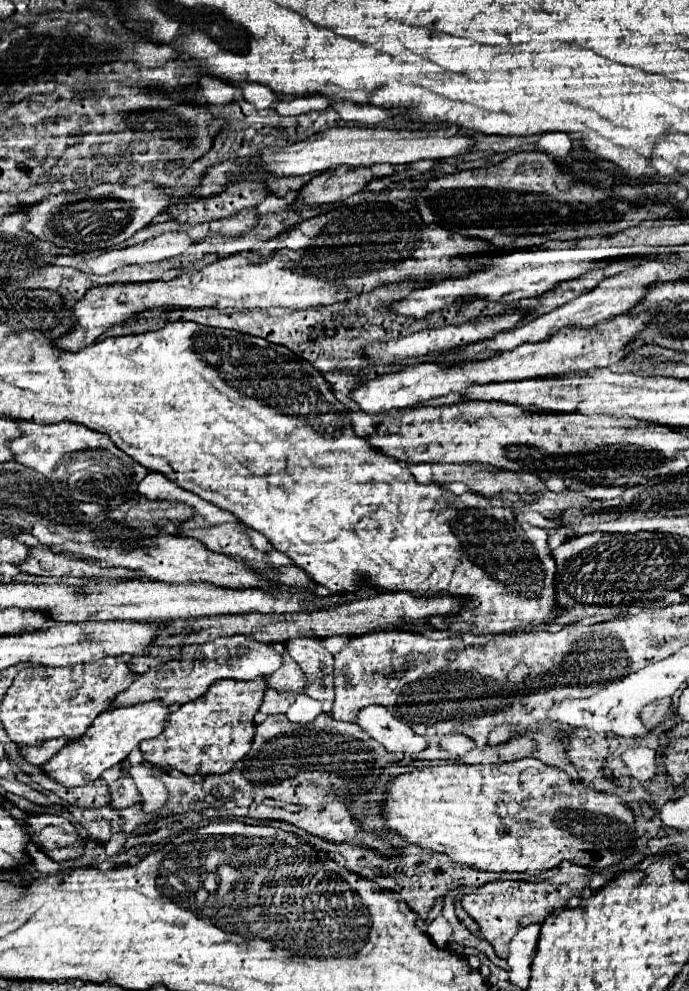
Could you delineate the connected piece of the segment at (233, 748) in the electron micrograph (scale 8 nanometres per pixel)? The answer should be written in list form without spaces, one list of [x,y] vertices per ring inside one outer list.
[[[256,678],[250,682],[238,680],[214,682],[202,698],[174,710],[166,720],[162,734],[146,742],[140,742],[144,762],[156,768],[178,770],[186,776],[226,774],[250,750],[256,728],[254,716],[262,704],[264,690],[266,690],[264,678]]]

